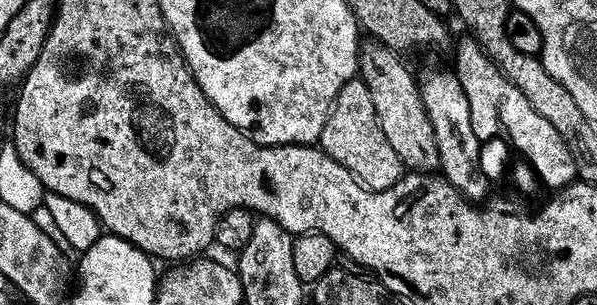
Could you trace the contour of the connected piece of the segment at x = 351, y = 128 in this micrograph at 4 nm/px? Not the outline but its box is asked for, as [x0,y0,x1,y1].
[320,79,404,193]

